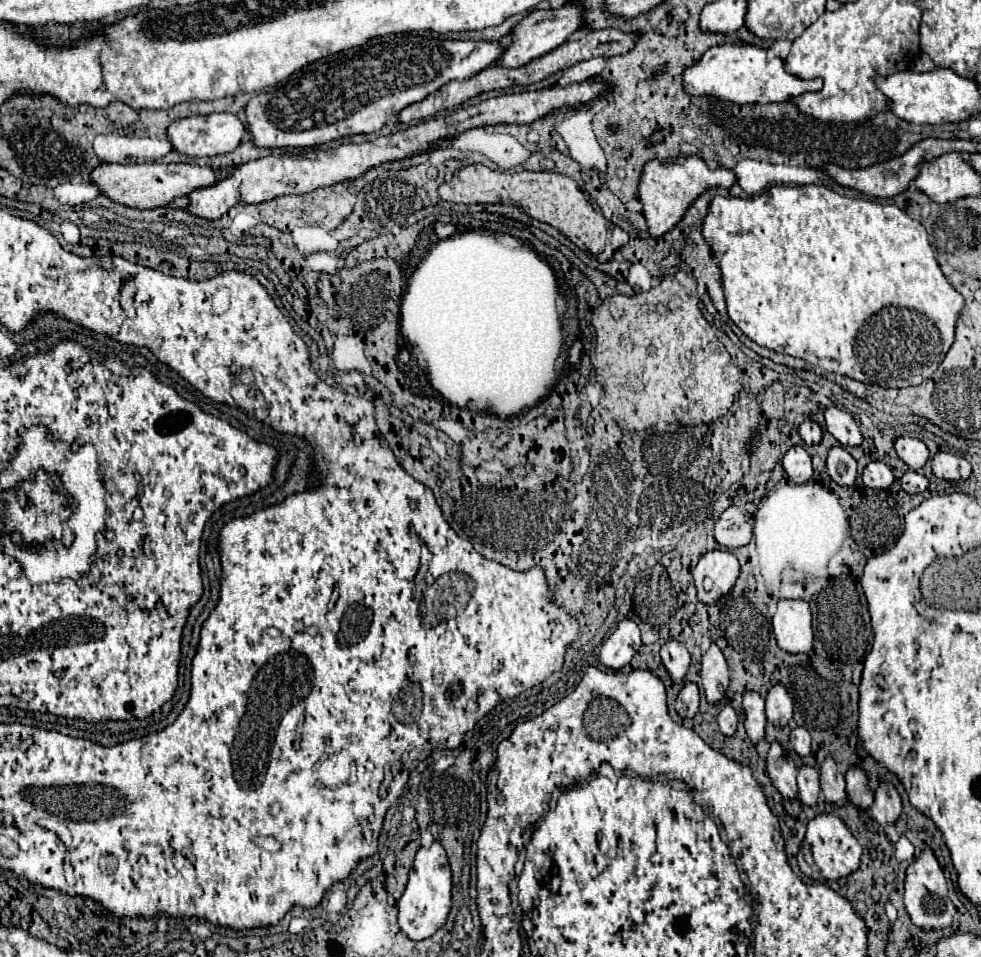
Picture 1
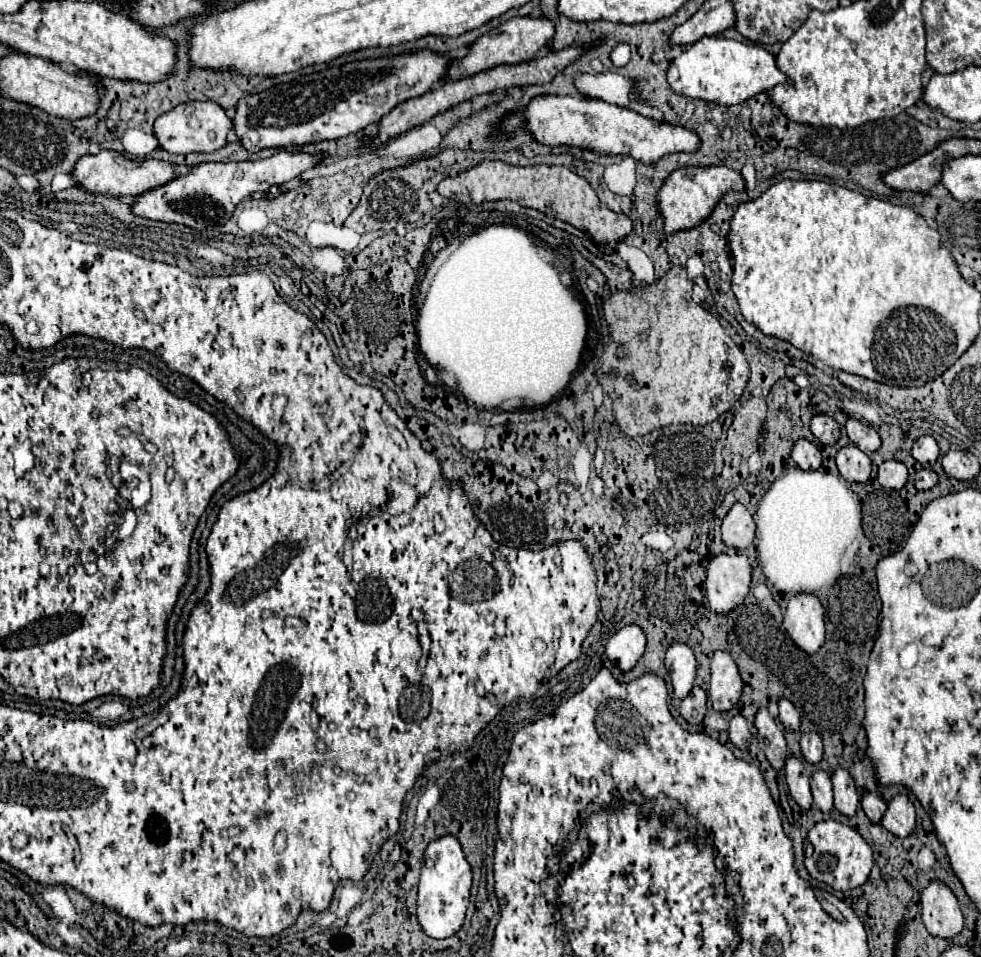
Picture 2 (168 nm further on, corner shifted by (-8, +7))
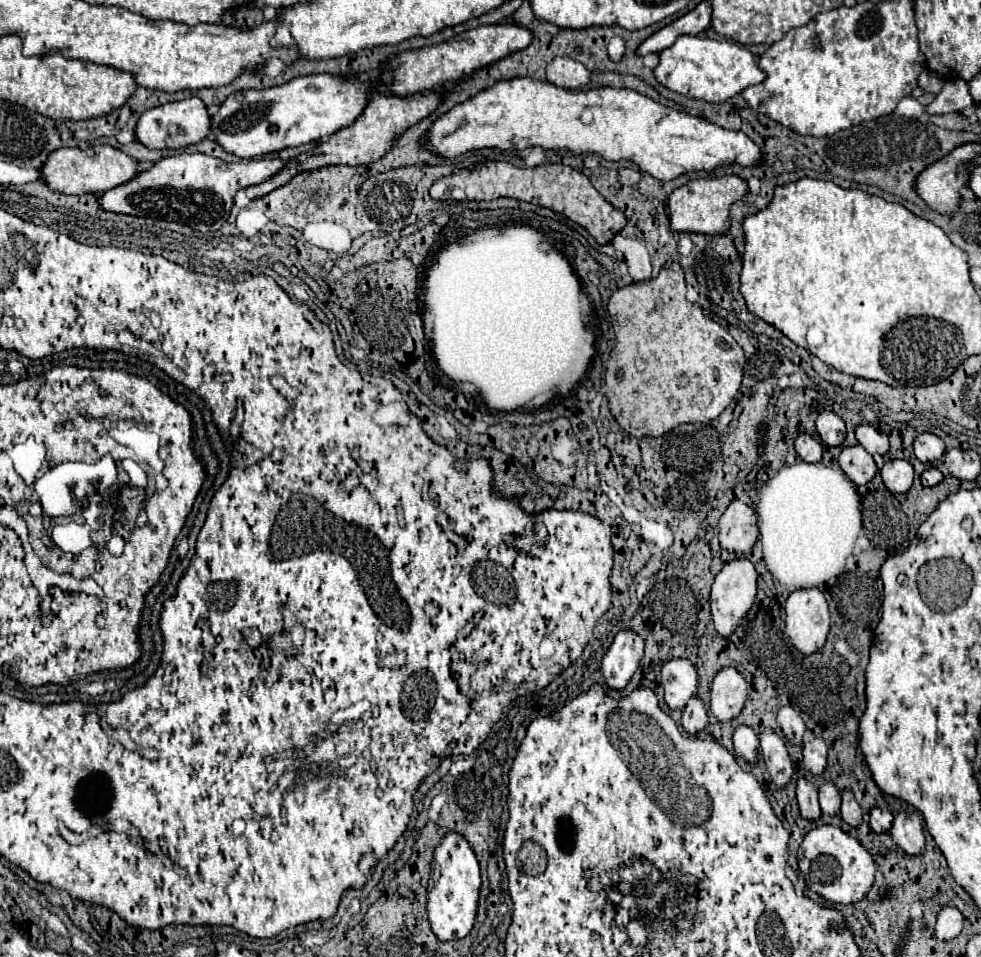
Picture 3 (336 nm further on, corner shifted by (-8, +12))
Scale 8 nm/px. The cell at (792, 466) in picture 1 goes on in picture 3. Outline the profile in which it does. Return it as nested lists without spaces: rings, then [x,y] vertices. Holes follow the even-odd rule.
[[[799,434],[795,438],[795,452],[805,462],[819,462],[821,460],[821,444],[813,440],[809,434]]]

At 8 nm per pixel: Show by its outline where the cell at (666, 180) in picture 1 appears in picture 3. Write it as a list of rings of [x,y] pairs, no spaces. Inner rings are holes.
[[[737,176],[693,180],[677,188],[669,196],[671,212],[671,230],[673,232],[697,232],[697,234],[727,234],[729,232],[729,210],[731,204],[741,200],[747,194],[747,184]]]

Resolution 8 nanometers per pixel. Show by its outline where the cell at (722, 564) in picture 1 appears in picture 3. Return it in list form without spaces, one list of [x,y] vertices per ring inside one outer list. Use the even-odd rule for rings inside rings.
[[[735,560],[727,562],[723,570],[717,574],[713,588],[711,588],[711,614],[713,626],[721,638],[729,638],[737,626],[743,622],[745,614],[751,610],[757,598],[757,572],[749,560]]]

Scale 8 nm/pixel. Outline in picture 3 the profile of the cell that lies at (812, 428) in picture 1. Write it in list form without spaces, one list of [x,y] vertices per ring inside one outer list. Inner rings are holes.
[[[821,412],[817,418],[817,432],[827,446],[841,446],[845,440],[845,422],[835,412]]]

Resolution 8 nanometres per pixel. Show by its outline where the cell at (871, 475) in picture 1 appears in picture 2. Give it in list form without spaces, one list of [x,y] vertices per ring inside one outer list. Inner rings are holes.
[[[885,461],[879,465],[879,473],[877,473],[877,481],[885,487],[885,489],[901,489],[907,483],[907,467],[899,461]]]

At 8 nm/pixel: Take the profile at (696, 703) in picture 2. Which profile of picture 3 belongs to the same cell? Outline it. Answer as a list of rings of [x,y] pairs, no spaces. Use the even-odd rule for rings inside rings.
[[[693,696],[693,698],[687,702],[687,706],[683,708],[681,724],[683,724],[685,732],[689,732],[691,736],[695,736],[697,732],[705,730],[705,726],[707,726],[707,710],[705,710],[703,702],[701,702],[697,696]]]

